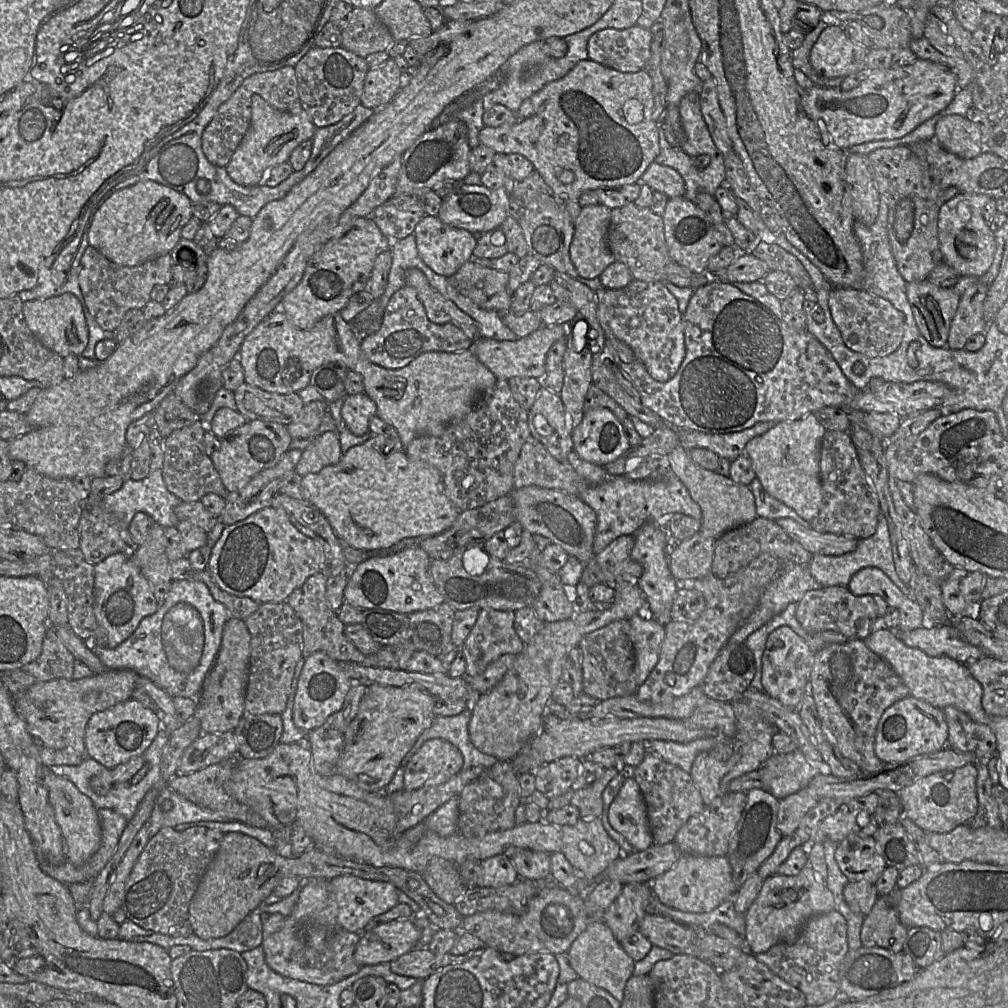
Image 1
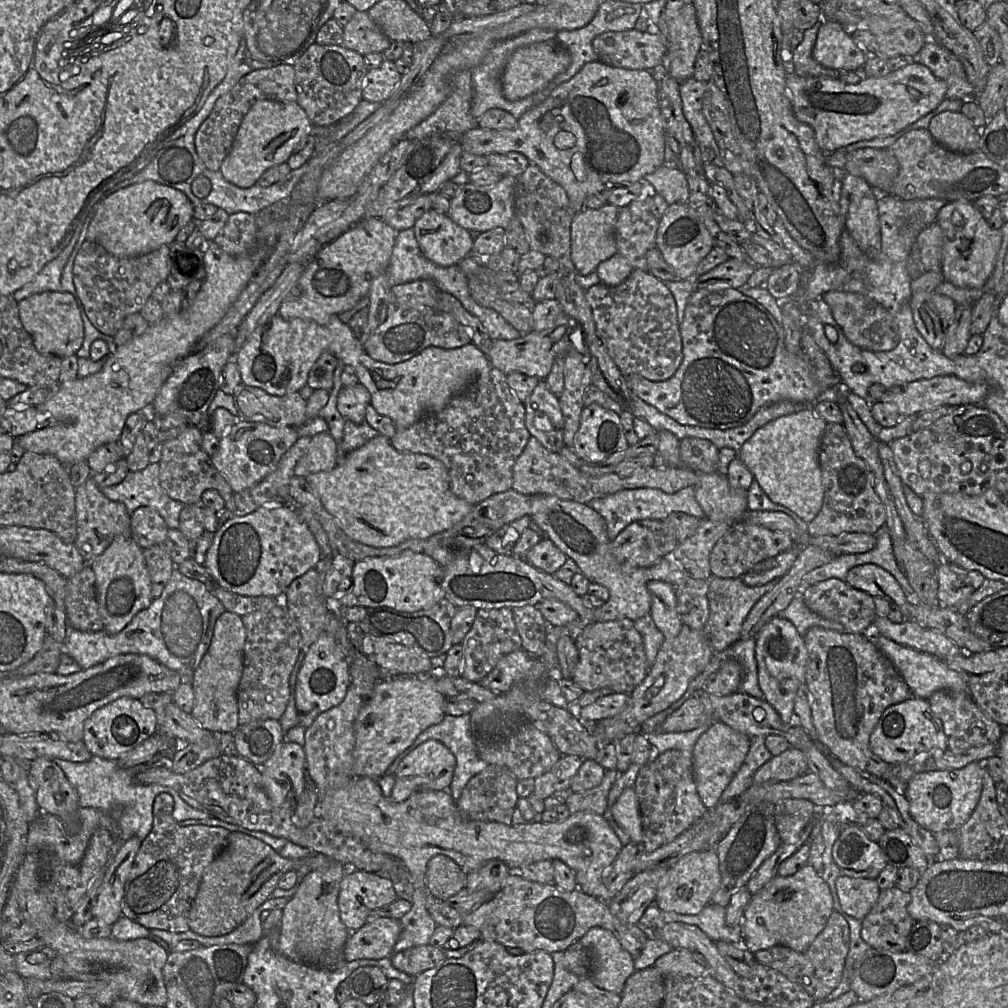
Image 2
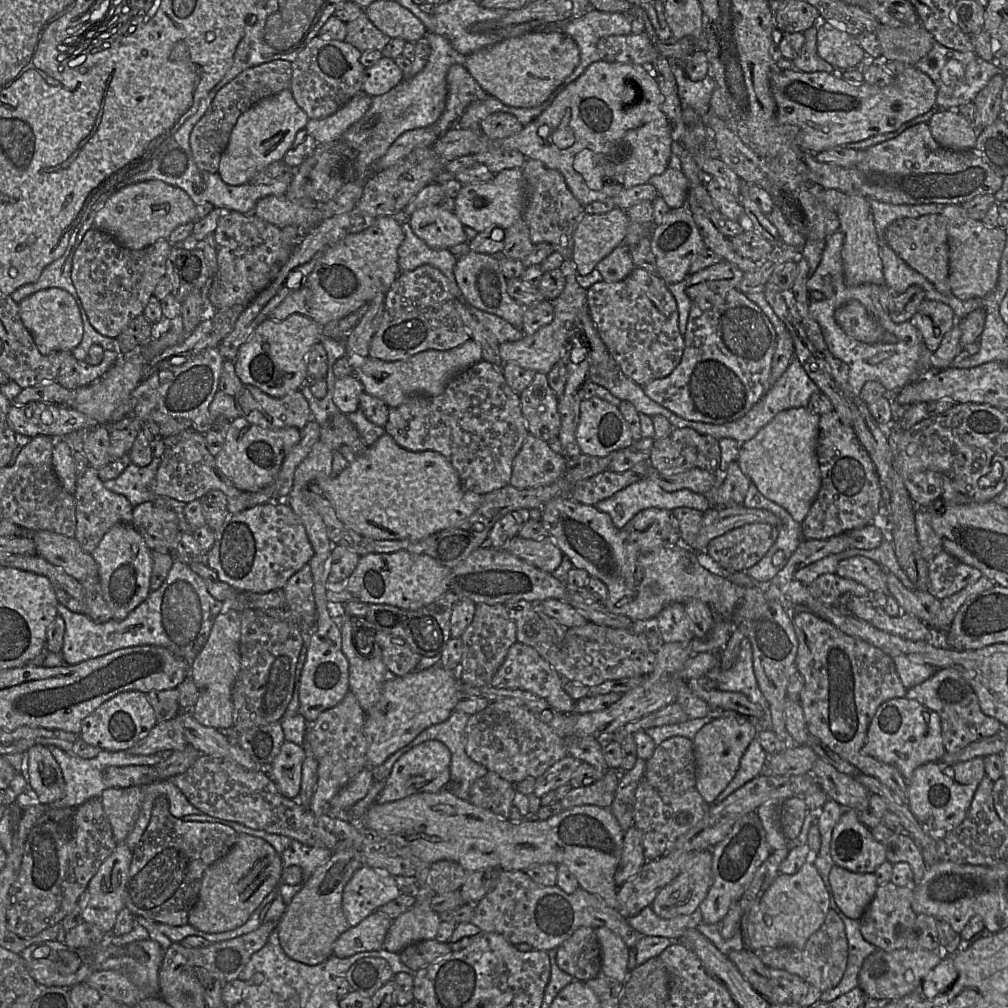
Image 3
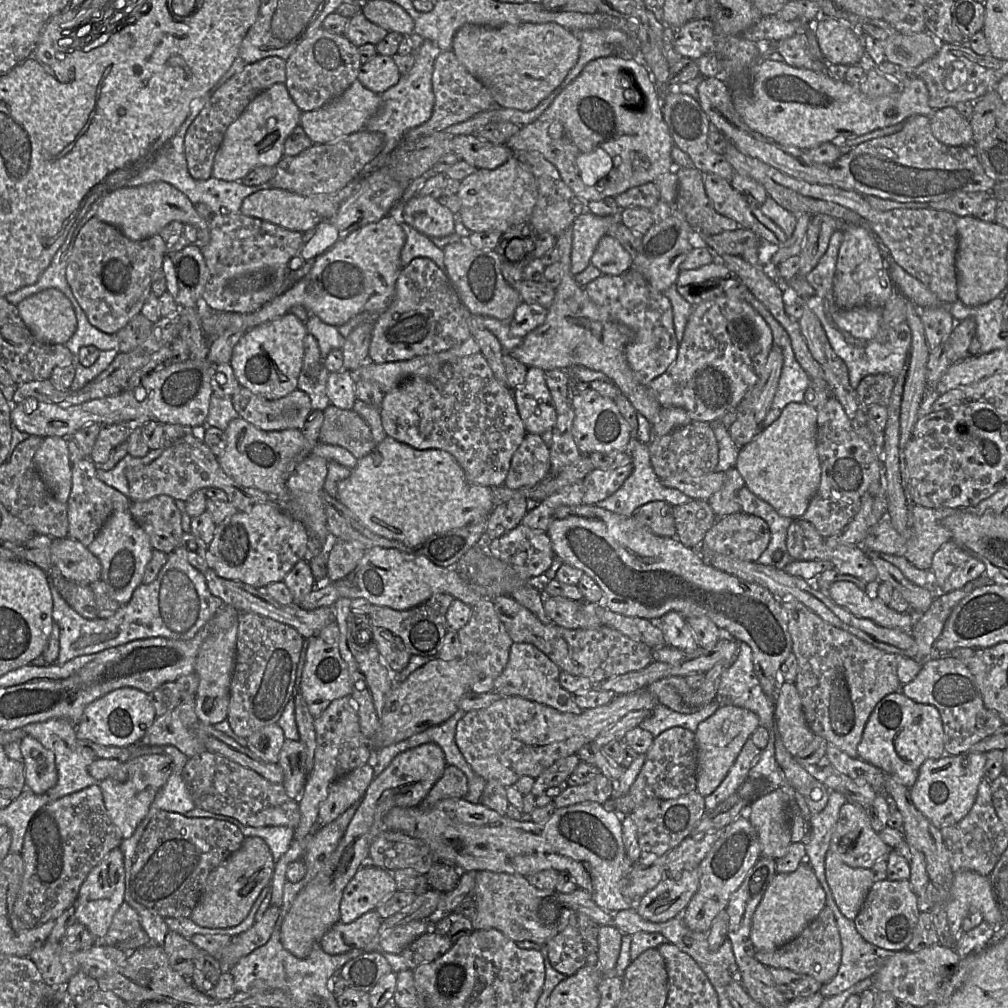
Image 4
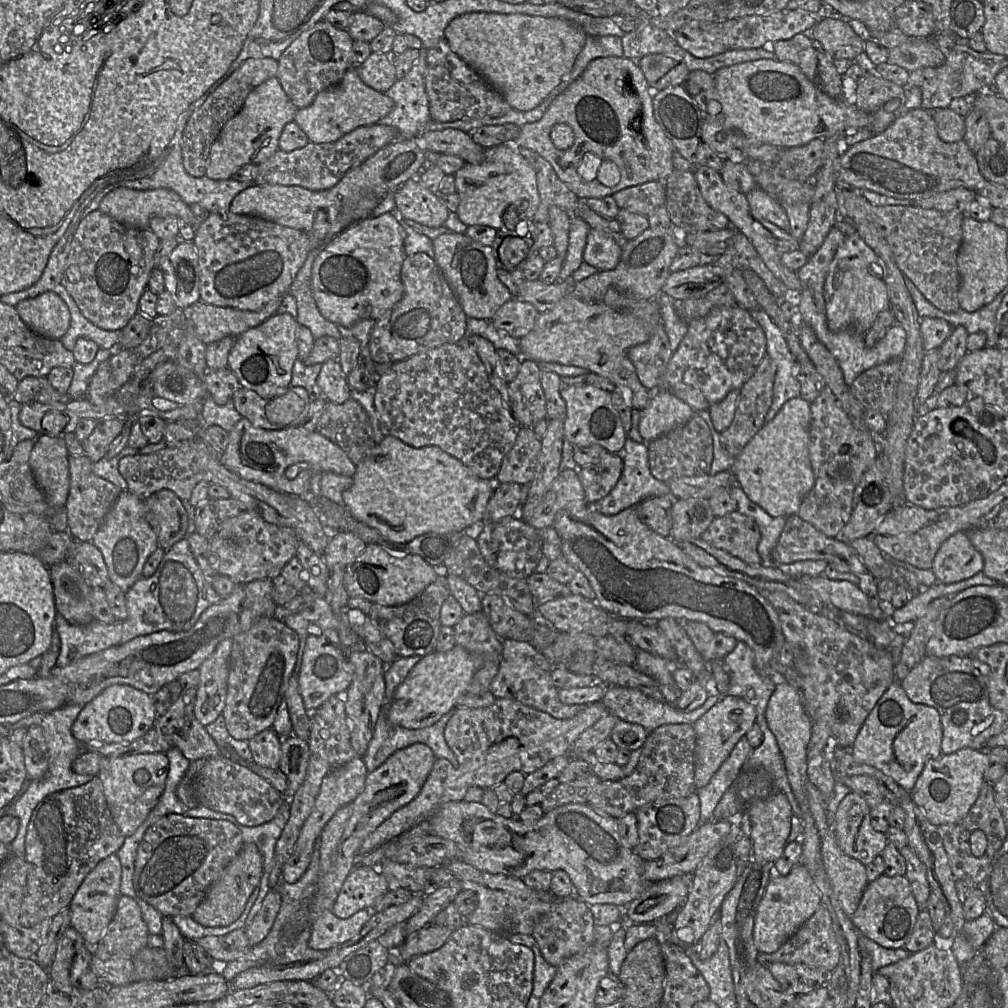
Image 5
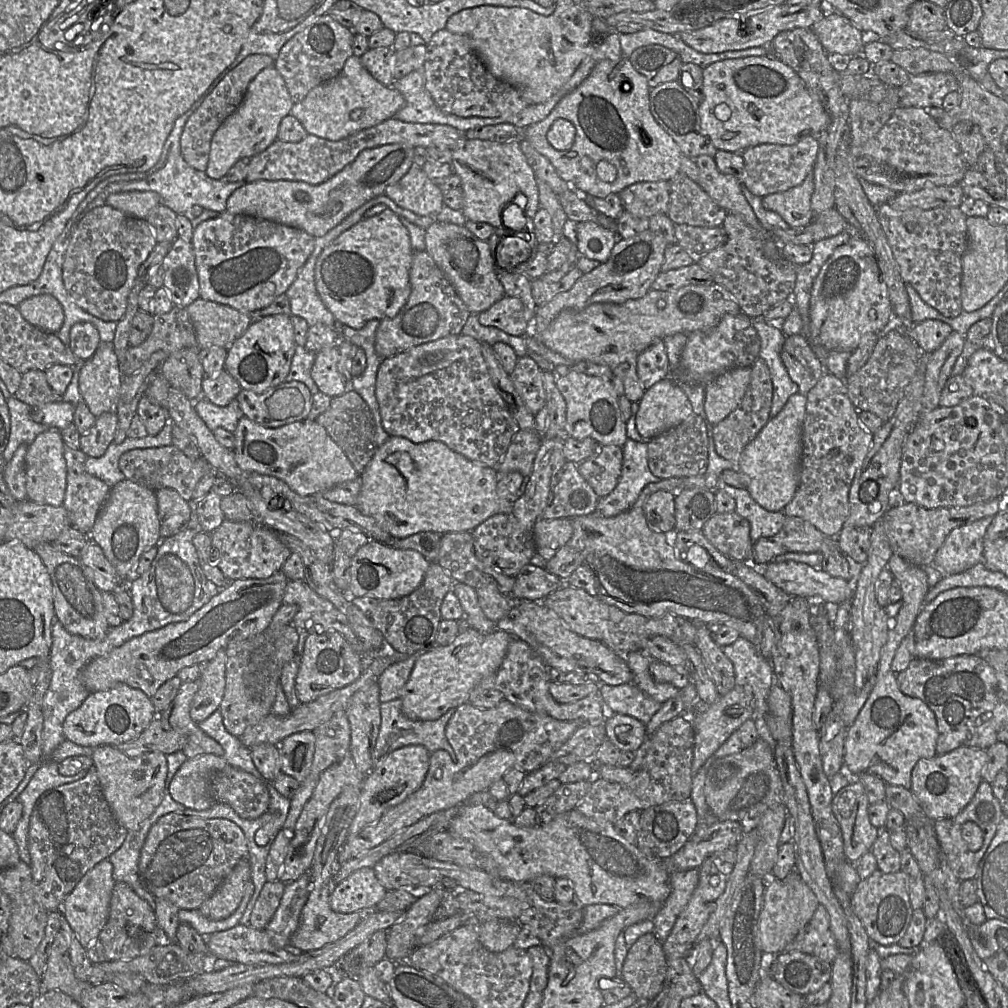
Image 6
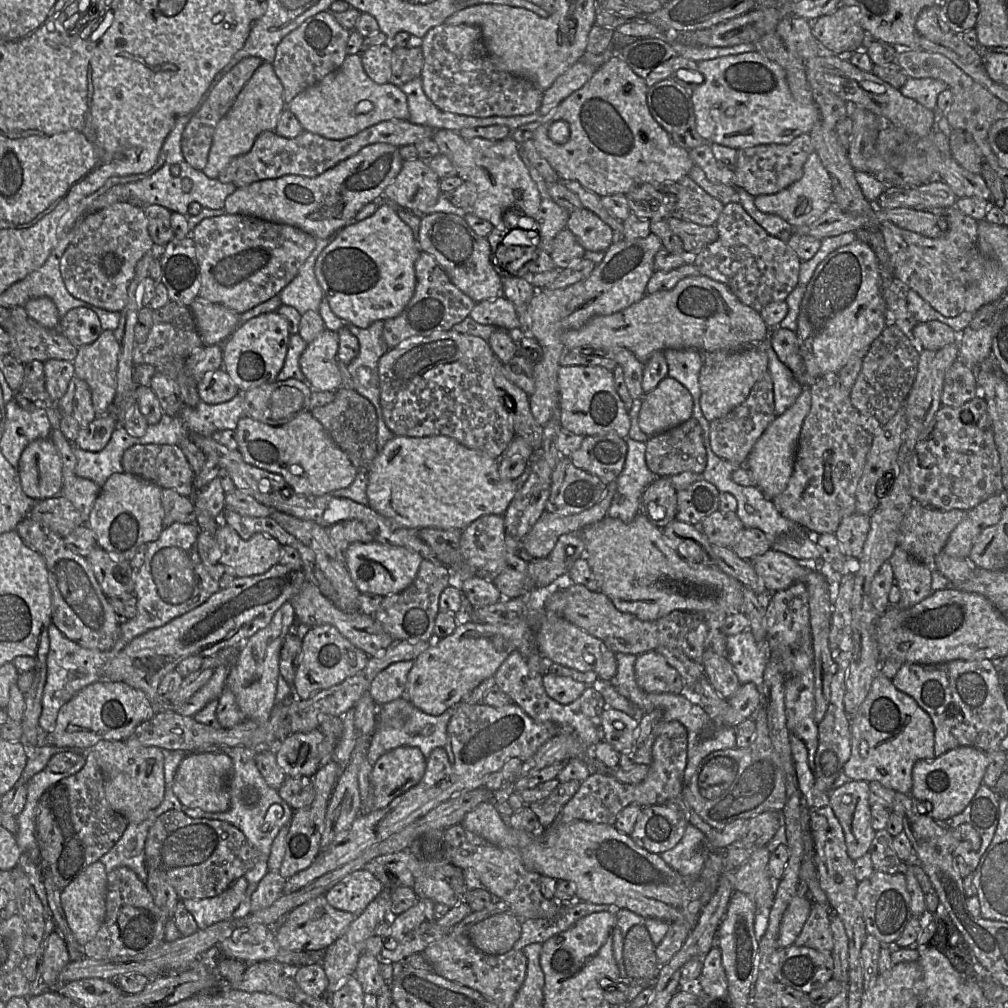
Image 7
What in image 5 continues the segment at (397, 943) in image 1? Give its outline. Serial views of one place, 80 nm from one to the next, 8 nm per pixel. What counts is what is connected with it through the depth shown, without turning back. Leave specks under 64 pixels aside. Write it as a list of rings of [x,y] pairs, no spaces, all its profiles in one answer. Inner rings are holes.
[[[360,910],[349,918],[337,917],[332,911],[322,912],[310,924],[308,947],[327,950],[356,936],[371,916],[371,910]]]

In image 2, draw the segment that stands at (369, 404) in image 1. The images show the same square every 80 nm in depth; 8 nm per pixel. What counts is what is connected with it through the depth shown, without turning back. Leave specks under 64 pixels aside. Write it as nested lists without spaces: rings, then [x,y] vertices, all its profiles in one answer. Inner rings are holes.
[[[358,382],[353,386],[343,386],[338,394],[337,409],[341,415],[360,424],[365,418],[366,407],[371,404],[371,395],[367,388]]]

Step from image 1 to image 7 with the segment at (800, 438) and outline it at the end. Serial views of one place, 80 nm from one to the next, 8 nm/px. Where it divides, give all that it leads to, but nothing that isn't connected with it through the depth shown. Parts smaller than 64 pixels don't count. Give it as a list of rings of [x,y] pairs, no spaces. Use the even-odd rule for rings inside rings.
[[[804,388],[794,404],[782,415],[769,424],[763,434],[754,444],[746,460],[746,467],[752,472],[758,487],[763,495],[772,500],[781,494],[787,487],[793,473],[797,442],[800,436],[803,421],[811,406],[809,388]]]

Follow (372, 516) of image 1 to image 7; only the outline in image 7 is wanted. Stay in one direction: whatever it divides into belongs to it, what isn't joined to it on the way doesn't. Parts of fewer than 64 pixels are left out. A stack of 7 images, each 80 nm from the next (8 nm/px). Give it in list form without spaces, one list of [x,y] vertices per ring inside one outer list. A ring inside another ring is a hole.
[[[394,436],[377,454],[367,472],[368,506],[409,529],[463,530],[481,516],[503,515],[516,494],[518,487],[515,480],[501,479],[498,465],[498,459],[470,449],[450,436]]]

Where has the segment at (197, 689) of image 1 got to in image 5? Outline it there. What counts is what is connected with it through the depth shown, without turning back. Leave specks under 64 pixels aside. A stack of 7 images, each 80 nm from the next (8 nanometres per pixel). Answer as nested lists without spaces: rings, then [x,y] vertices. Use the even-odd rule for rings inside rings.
[[[186,537],[176,542],[164,556],[155,573],[145,579],[138,579],[126,592],[127,617],[112,624],[92,621],[87,625],[68,622],[56,611],[54,630],[57,631],[61,646],[56,666],[65,667],[82,657],[122,645],[129,640],[154,632],[187,631],[194,626],[201,614],[222,598],[205,578],[194,558]]]

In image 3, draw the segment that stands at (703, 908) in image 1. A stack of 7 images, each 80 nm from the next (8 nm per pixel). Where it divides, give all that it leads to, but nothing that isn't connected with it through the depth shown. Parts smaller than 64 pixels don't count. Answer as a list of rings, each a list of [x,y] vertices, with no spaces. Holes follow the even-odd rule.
[[[702,850],[665,885],[651,903],[661,918],[670,919],[690,915],[698,910],[712,883],[712,850]]]

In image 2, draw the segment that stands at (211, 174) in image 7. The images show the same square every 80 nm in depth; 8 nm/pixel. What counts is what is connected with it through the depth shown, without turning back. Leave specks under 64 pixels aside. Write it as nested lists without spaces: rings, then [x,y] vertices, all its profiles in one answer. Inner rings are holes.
[[[259,100],[244,116],[232,147],[221,164],[220,172],[227,181],[240,188],[254,186],[267,169],[287,163],[301,139],[311,134],[312,126],[311,120],[297,101],[282,103]]]

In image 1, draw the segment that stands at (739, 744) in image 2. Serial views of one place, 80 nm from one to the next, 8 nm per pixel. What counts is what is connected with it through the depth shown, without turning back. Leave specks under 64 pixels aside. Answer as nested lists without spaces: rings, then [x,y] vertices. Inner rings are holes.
[[[736,744],[734,753],[727,761],[717,759],[711,752],[701,752],[697,755],[693,762],[690,775],[695,785],[698,787],[705,805],[711,804],[721,794],[720,782],[722,778],[733,769],[739,759],[740,757],[736,750]]]

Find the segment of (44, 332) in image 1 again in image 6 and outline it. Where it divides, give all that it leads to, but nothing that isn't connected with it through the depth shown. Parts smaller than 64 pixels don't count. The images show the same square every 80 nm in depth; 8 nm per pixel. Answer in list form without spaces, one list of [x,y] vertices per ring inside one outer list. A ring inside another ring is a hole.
[[[51,294],[32,296],[23,300],[17,307],[29,323],[45,332],[55,334],[64,323],[63,307]]]

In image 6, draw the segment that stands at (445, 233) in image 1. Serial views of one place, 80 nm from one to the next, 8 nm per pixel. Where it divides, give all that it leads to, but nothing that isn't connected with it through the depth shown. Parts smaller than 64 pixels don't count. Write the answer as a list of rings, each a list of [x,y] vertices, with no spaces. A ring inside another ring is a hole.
[[[416,164],[400,180],[388,186],[384,195],[401,208],[421,216],[437,215],[444,205],[439,186]]]

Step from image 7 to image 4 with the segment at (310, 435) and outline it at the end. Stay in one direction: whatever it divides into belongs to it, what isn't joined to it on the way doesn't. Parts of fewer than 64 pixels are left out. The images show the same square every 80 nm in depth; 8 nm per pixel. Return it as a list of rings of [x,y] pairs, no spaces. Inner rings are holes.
[[[237,417],[228,424],[224,433],[226,447],[222,455],[217,457],[222,470],[237,484],[257,488],[268,493],[272,498],[276,497],[276,500],[290,499],[286,481],[297,464],[310,454],[324,457],[327,460],[335,460],[350,469],[357,465],[357,459],[347,449],[321,442],[313,447],[306,441],[299,429],[265,431]]]

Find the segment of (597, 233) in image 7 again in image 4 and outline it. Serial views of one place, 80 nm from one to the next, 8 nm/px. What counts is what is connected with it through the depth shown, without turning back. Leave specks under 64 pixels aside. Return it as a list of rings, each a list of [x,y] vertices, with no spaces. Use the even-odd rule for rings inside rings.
[[[606,235],[600,239],[590,262],[601,274],[619,276],[631,268],[632,257],[615,238]]]

